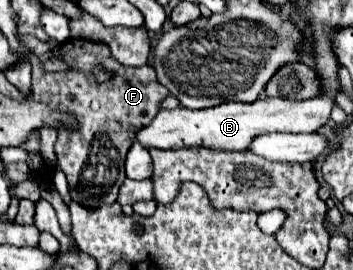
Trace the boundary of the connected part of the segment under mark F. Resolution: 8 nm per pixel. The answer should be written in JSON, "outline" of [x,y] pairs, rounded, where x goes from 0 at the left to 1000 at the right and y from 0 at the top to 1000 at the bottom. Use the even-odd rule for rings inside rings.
{"outline":[[[193,148],[176,163],[176,185],[187,230],[198,230],[210,259],[187,259],[176,274],[119,274],[108,244],[91,244],[91,370],[164,407],[204,407],[227,452],[221,496],[187,496],[187,481],[176,481],[159,526],[164,615],[193,659],[198,733],[244,770],[323,756],[357,659],[357,563],[380,533],[385,489],[425,459],[448,422],[453,370],[476,356],[476,333],[436,304],[431,244],[351,252],[317,215],[306,170],[244,148]],[[278,237],[334,274],[312,304],[272,311],[266,289],[255,289],[255,259],[266,259]]]}

